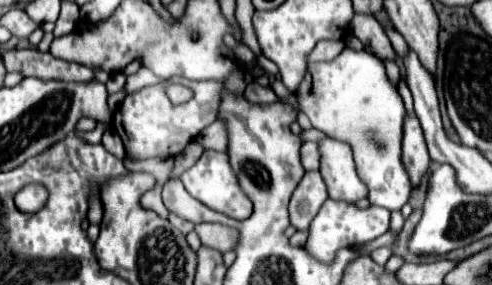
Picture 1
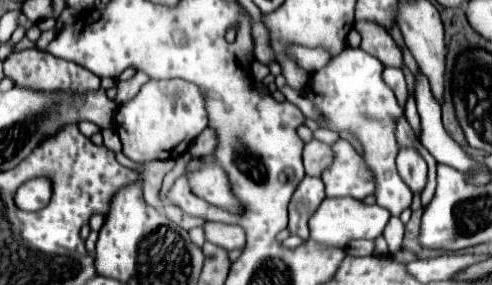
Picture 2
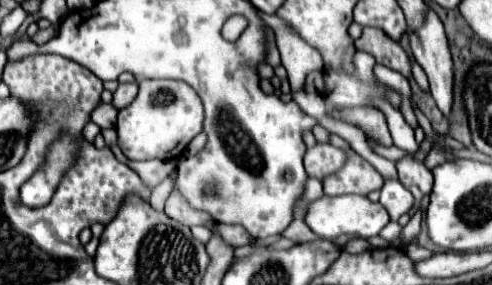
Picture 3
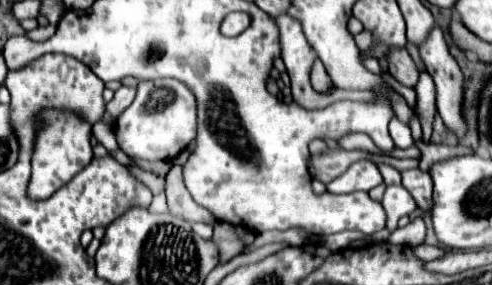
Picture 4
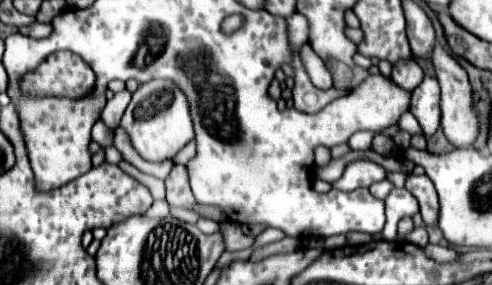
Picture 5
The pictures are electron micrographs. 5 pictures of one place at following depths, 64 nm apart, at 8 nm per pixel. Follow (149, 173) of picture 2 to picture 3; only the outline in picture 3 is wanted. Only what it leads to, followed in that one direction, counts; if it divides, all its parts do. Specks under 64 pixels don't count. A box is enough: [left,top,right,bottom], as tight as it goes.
[128,160,176,190]

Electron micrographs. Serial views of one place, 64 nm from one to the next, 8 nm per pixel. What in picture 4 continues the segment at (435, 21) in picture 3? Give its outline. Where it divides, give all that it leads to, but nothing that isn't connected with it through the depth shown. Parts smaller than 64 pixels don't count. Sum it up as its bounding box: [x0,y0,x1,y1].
[418,24,466,138]

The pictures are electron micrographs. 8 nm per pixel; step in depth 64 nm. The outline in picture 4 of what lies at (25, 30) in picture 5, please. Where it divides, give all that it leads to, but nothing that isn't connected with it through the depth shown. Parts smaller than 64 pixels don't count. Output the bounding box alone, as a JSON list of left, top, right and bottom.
[26,24,56,42]

